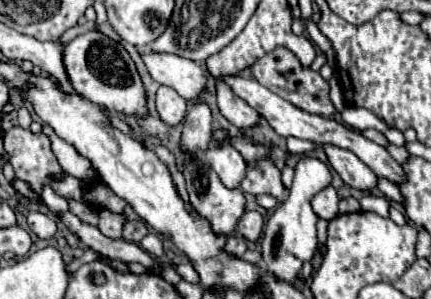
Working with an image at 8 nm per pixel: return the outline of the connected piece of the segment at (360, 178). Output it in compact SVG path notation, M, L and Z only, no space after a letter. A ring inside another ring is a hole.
M325 143L323 151L325 151L331 167L339 173L339 177L347 185L361 189L361 191L369 191L377 185L377 175L351 151L345 151L341 147L333 147L331 143Z

